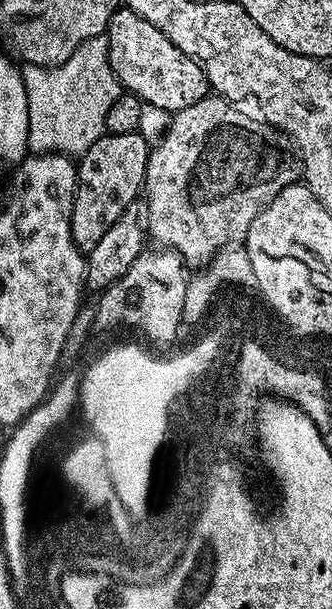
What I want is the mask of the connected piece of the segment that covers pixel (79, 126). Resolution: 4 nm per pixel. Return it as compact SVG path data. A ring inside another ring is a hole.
M95 35L57 67L25 66L22 71L28 106L28 150L37 155L55 153L69 157L86 154L105 134L106 113L122 94L108 56L108 40Z

